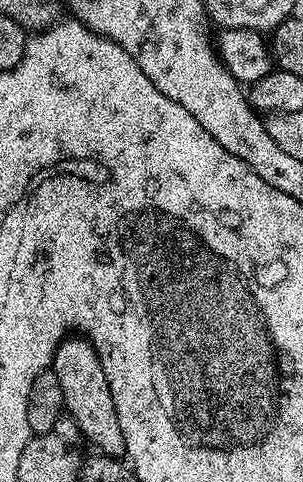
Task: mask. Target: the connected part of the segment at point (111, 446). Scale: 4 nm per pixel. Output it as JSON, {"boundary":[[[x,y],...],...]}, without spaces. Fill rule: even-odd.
{"boundary":[[[66,338],[56,350],[52,370],[60,382],[60,390],[64,390],[64,412],[80,426],[83,441],[95,444],[97,451],[103,456],[115,458],[125,457],[124,430],[120,430],[120,418],[116,414],[116,402],[112,402],[112,390],[108,390],[108,378],[104,378],[104,366],[100,366],[100,358],[90,341],[85,338]]]}

